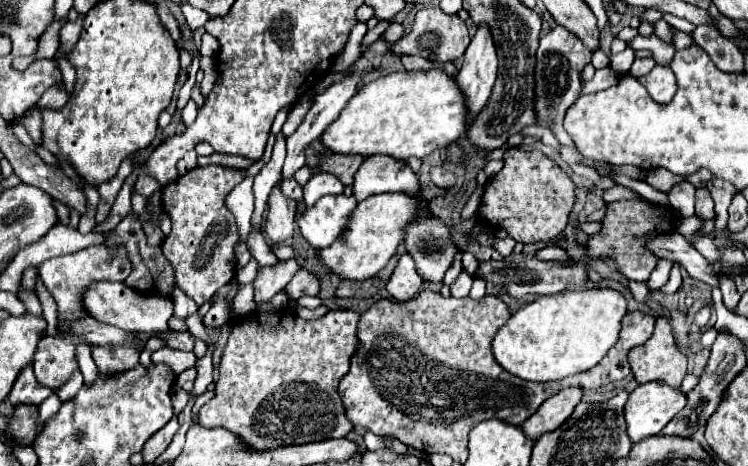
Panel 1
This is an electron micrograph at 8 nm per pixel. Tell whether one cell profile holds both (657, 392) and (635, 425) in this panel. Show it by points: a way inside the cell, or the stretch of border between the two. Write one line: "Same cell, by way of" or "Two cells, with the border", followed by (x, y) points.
Same cell, by way of (644, 407)

